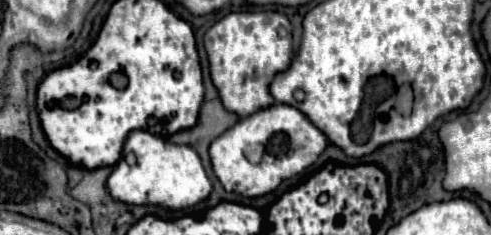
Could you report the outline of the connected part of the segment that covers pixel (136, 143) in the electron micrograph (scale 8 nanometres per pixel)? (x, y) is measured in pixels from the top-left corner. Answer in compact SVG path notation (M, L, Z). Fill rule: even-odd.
M133 131L125 141L121 161L107 179L107 189L117 201L129 205L161 205L179 211L207 199L213 185L203 169L201 157L191 145L177 145L149 131ZM129 153L135 153L137 157L133 165L125 161L125 155Z

